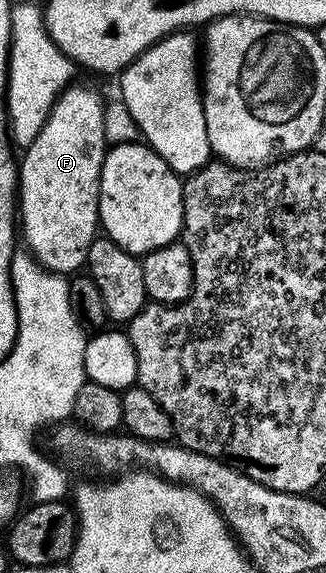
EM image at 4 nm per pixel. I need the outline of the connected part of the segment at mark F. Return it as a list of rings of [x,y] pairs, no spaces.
[[[71,84],[62,90],[57,103],[50,109],[40,135],[36,135],[36,139],[25,146],[23,153],[26,154],[20,157],[16,190],[20,198],[20,233],[26,236],[25,248],[43,268],[63,275],[77,274],[85,266],[88,247],[92,247],[95,237],[99,236],[100,171],[108,148],[104,135],[104,100],[96,90],[78,84]]]

